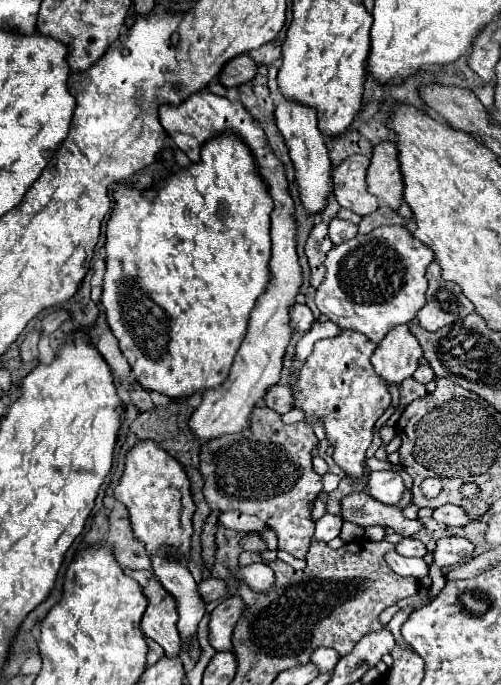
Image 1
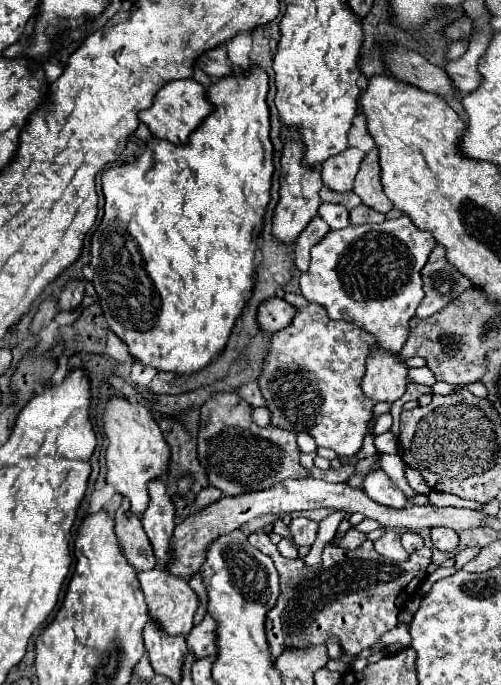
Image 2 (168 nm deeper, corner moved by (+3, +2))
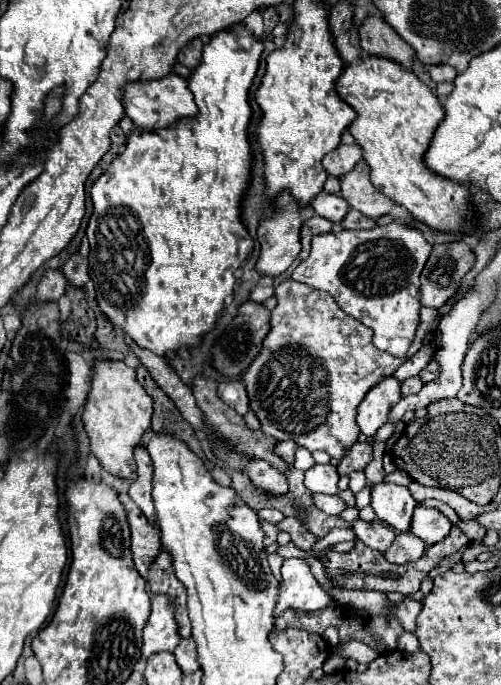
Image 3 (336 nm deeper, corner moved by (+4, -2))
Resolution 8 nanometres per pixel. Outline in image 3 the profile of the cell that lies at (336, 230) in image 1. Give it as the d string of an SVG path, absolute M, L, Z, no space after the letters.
M320 193L320 195L312 201L312 209L314 209L320 217L324 217L324 219L332 221L334 225L338 225L338 223L344 219L346 211L348 211L348 203L346 203L340 195Z

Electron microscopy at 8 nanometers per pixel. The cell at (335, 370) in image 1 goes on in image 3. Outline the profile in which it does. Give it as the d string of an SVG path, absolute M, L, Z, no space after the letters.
M288 279L276 287L278 305L272 309L272 329L270 335L262 343L262 351L250 363L244 373L244 385L250 397L250 409L260 419L262 431L278 441L294 441L308 451L326 451L332 459L340 461L358 443L360 427L356 423L356 409L368 389L378 383L382 377L392 375L404 360L409 359L422 347L425 337L437 328L440 317L438 309L422 307L420 310L420 324L415 338L405 359L396 359L388 353L382 353L372 343L372 331L350 319L338 303L326 295L326 291L310 289L294 279Z

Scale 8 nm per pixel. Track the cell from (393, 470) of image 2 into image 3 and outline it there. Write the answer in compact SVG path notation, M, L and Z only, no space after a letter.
M418 505L412 513L410 533L418 535L426 545L440 543L452 529L452 523L438 513L436 509L428 509L424 505Z

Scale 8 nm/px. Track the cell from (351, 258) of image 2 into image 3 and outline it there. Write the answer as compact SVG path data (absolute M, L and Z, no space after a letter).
M394 221L374 229L340 229L312 239L312 249L292 279L330 293L346 315L374 331L374 345L404 359L420 323L420 271L432 245L414 225Z

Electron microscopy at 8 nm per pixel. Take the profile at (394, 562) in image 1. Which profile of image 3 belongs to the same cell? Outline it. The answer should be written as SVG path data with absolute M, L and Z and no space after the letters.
M358 519L358 521L354 521L354 531L356 531L356 537L364 545L368 545L370 549L380 551L380 553L384 553L392 545L392 541L396 537L394 529L386 527L386 523L378 521L378 519L372 521L372 523L364 523L364 521Z

